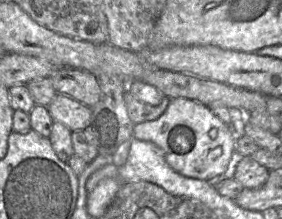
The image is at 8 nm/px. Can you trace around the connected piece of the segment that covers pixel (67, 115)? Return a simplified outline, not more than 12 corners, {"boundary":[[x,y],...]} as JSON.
{"boundary":[[58,93],[47,108],[72,132],[89,129],[92,108]]}

